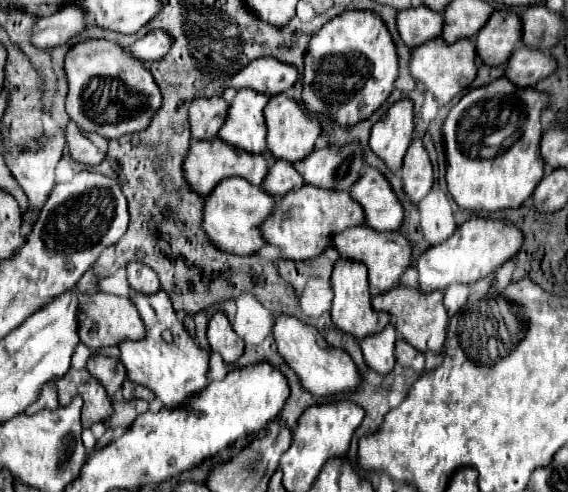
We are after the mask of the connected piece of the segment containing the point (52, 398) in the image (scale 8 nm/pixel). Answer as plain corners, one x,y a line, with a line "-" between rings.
49,382
47,386
43,386
43,390
39,392
39,398
37,402
33,402
31,406
27,406
27,414
35,414
39,410
57,410
59,408
59,402
57,402
57,390
55,390
55,384

